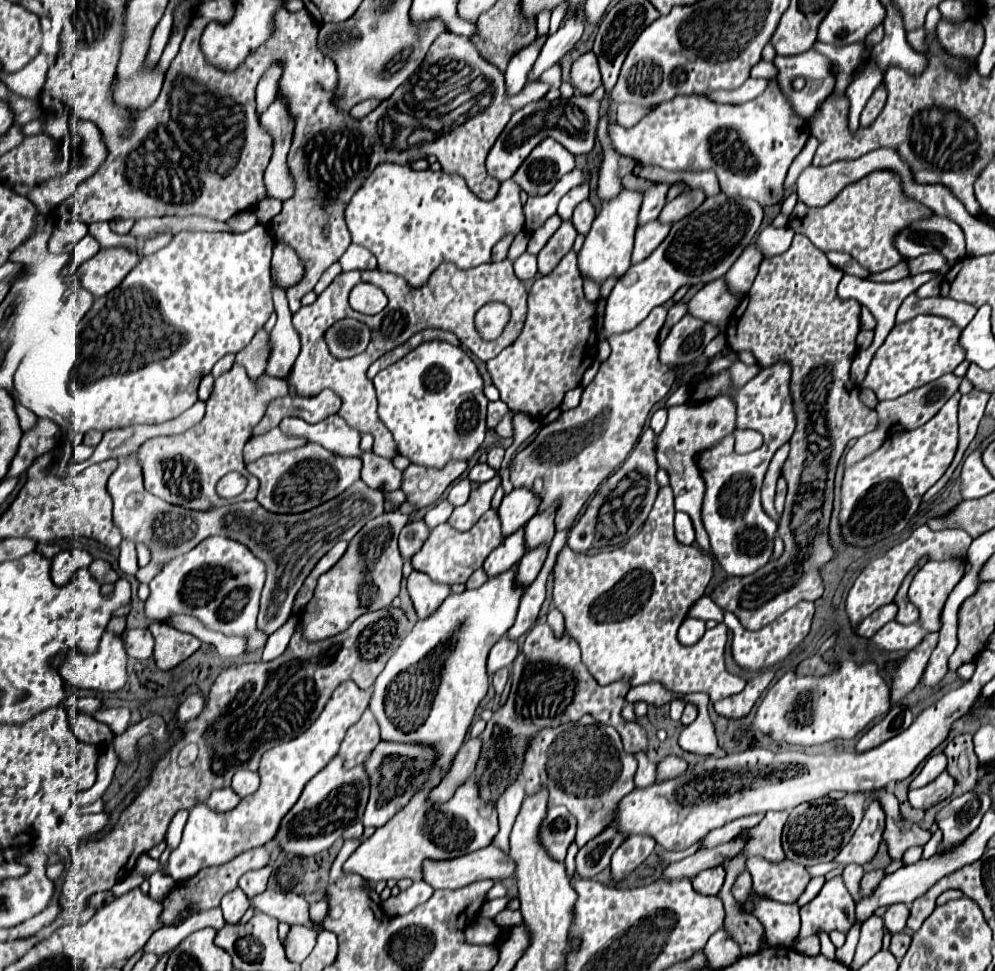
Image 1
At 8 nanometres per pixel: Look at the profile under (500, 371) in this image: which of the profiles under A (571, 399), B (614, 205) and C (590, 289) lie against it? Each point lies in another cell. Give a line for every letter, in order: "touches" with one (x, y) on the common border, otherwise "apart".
A: touches (566, 392)
B: touches (578, 265)
C: touches (582, 286)

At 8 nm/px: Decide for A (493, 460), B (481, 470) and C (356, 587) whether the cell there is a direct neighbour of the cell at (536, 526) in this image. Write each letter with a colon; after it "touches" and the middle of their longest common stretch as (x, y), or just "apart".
A: apart
B: apart
C: apart

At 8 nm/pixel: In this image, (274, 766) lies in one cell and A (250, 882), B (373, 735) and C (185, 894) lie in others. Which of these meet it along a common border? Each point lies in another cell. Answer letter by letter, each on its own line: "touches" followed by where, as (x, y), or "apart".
A: apart
B: touches (349, 728)
C: touches (222, 863)

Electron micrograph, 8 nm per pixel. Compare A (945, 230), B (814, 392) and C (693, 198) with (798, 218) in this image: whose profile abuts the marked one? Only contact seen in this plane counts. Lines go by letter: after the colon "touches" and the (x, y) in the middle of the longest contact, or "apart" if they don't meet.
A: touches (921, 254)
B: touches (810, 242)
C: apart

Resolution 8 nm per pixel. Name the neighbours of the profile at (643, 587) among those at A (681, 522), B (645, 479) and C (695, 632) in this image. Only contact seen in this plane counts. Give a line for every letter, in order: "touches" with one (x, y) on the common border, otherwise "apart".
A: touches (674, 533)
B: touches (647, 516)
C: touches (683, 642)

